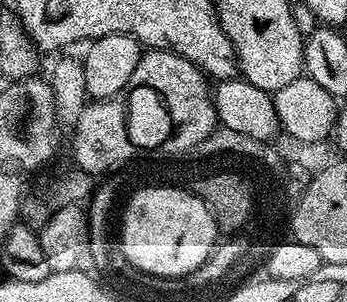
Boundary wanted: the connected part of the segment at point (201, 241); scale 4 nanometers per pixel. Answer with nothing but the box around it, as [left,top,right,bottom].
[121,190,217,278]

